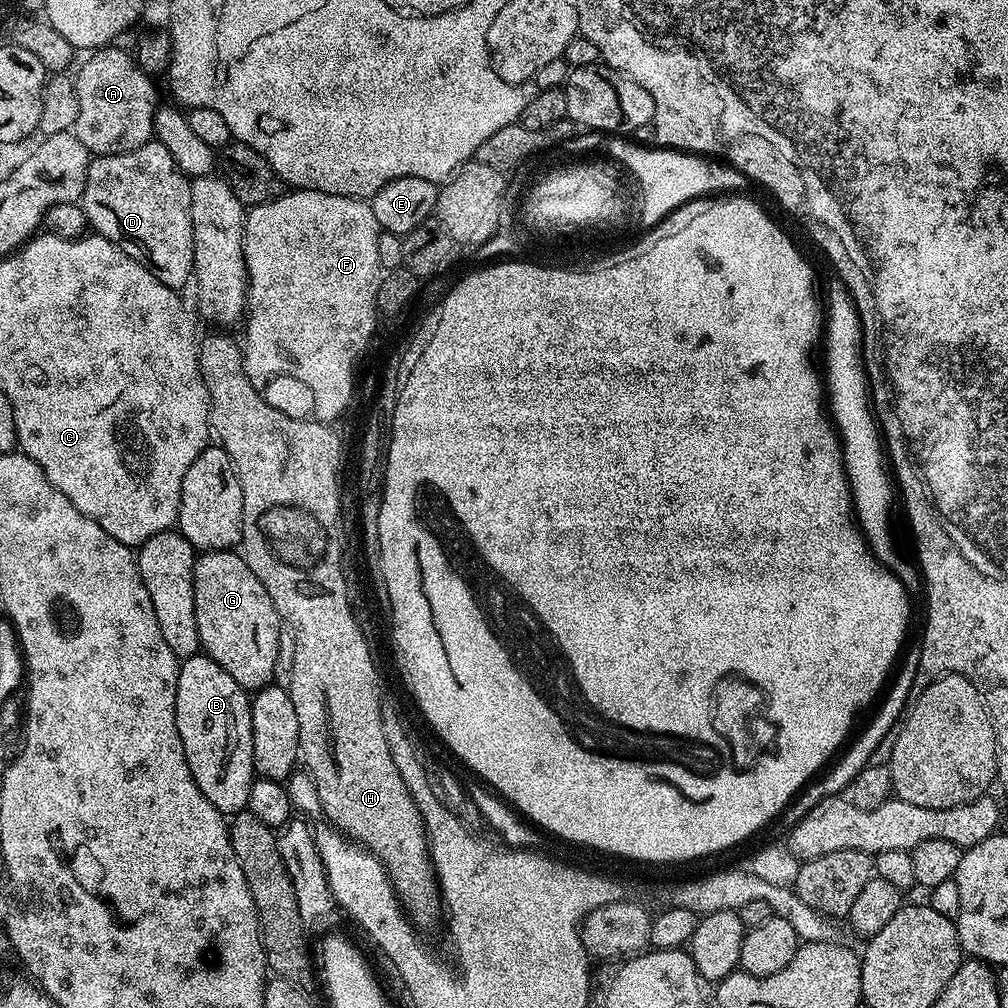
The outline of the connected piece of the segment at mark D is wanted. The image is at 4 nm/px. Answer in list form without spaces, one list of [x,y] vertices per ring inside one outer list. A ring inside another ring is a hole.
[[[149,142],[129,152],[89,159],[82,203],[88,227],[95,235],[106,237],[134,262],[146,266],[162,286],[180,290],[194,276],[191,189],[189,177],[170,158],[170,150]]]

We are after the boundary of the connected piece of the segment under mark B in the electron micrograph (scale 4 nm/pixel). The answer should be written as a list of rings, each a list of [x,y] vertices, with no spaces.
[[[208,656],[187,657],[178,674],[176,725],[190,774],[194,774],[194,782],[198,782],[198,790],[206,794],[219,812],[235,814],[245,811],[254,779],[249,693]]]

